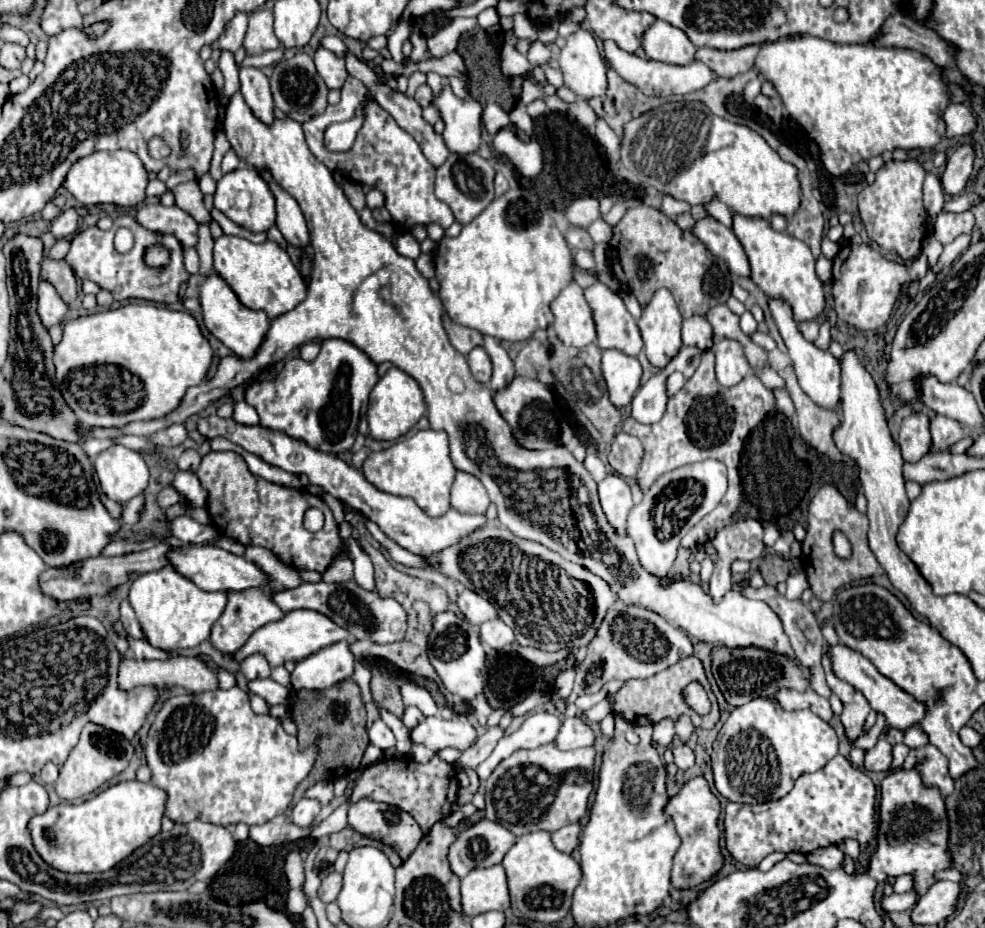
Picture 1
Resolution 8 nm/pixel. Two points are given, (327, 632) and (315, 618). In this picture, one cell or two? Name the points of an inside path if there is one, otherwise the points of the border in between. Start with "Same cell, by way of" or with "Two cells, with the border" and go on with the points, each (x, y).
Same cell, by way of (324, 635)

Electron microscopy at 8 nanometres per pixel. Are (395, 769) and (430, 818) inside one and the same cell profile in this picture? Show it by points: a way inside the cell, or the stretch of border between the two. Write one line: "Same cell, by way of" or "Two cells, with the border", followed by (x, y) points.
Same cell, by way of (413, 795)

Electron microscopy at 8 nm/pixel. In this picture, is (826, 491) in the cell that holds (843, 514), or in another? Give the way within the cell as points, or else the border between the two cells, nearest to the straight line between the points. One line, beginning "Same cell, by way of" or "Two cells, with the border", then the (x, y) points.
Same cell, by way of (837, 500)

